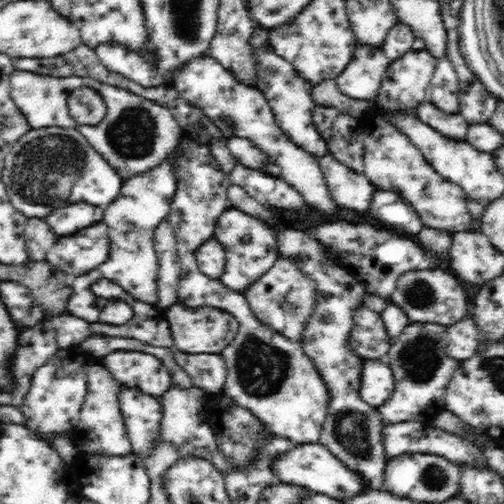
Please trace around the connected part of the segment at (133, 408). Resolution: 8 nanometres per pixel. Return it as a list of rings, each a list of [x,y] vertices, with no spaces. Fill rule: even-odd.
[[[124,386],[117,397],[133,453],[142,458],[148,456],[158,440],[160,398]]]

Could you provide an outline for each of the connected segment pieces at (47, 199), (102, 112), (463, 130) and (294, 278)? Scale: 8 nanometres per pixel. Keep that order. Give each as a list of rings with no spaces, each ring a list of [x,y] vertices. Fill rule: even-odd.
[[[76,128],[30,129],[3,151],[3,183],[11,203],[28,218],[44,218],[52,208],[74,202],[107,206],[120,196],[122,176]]]
[[[92,88],[76,89],[71,93],[70,98],[65,105],[66,117],[81,126],[94,126],[107,115],[106,101]]]
[[[430,102],[418,104],[415,114],[420,120],[449,139],[464,141],[467,138],[469,122],[458,113],[447,113]]]
[[[278,255],[272,268],[242,290],[242,293],[258,320],[286,338],[301,343],[302,331],[306,323],[310,322],[318,304],[318,287],[315,281],[302,271],[298,257]]]

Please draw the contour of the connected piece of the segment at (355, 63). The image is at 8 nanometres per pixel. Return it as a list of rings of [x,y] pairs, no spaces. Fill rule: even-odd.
[[[357,43],[352,60],[335,79],[340,93],[358,100],[376,98],[390,62],[381,46]]]

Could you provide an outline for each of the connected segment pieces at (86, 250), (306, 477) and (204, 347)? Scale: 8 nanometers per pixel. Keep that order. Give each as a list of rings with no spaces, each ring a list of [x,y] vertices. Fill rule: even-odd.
[[[98,222],[74,236],[60,236],[48,250],[46,261],[57,270],[77,277],[100,266],[108,258],[110,250],[108,226]],[[80,238],[84,238],[84,244]]]
[[[319,443],[290,447],[284,454],[272,456],[269,469],[278,482],[293,484],[293,487],[306,488],[314,493],[326,493],[340,502],[368,490],[362,487],[359,476],[349,471],[328,451],[328,448]]]
[[[180,303],[173,304],[164,309],[167,323],[170,324],[172,338],[176,347],[184,352],[190,353],[221,353],[222,349],[230,344],[237,334],[239,321],[230,312],[224,312],[214,307],[198,307],[190,309],[181,306]]]

